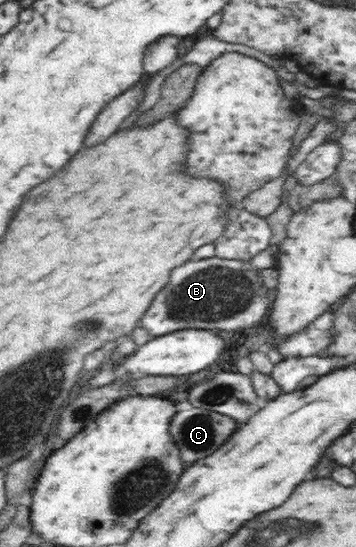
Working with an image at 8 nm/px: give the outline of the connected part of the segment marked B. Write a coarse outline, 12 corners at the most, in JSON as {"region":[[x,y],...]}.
{"region":[[249,261],[177,268],[139,322],[152,338],[261,324],[268,288]]}

